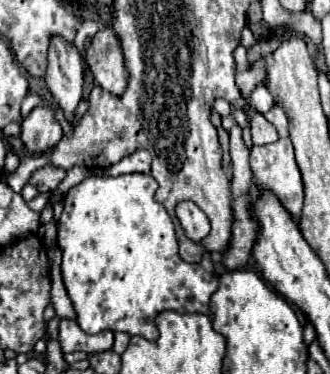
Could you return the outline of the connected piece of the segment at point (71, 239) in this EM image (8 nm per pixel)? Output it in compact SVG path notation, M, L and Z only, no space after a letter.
M129 173L129 175L119 175L119 177L97 177L91 175L85 181L81 181L77 187L73 187L67 195L65 195L65 207L63 207L63 215L59 221L59 239L57 245L63 253L63 263L61 263L61 275L63 275L63 283L67 289L67 295L73 303L73 309L77 313L77 325L85 331L85 333L97 333L97 331L123 331L127 335L141 335L145 339L157 339L157 327L153 323L153 315L159 315L161 311L177 311L177 313L205 313L209 315L209 301L211 295L215 293L219 281L217 275L213 271L213 263L211 265L203 265L203 263L185 263L179 257L177 251L177 239L175 239L175 229L173 229L173 221L167 213L167 209L155 201L155 191L157 191L157 181L151 175L145 173Z

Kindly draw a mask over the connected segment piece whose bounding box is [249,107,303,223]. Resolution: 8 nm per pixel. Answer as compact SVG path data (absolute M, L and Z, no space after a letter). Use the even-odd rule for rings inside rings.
M273 107L267 113L267 119L275 125L275 129L279 131L279 139L275 143L269 145L252 146L250 149L249 164L253 169L253 179L257 189L263 193L265 189L271 191L281 205L291 213L293 221L299 223L301 221L301 209L303 209L303 181L301 181L301 173L299 167L295 163L293 157L293 145L287 133L287 115L281 111L281 107Z

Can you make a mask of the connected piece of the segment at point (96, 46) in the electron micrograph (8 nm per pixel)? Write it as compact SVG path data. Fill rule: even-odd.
M105 27L95 33L85 59L95 75L95 81L109 93L121 95L125 91L125 67L121 45L117 33L111 27Z

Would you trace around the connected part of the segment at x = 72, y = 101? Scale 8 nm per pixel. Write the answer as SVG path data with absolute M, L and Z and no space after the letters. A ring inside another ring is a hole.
M61 37L51 39L45 83L73 125L75 109L83 97L83 61L73 43L65 43Z

